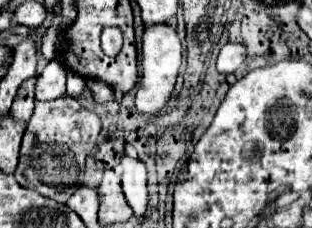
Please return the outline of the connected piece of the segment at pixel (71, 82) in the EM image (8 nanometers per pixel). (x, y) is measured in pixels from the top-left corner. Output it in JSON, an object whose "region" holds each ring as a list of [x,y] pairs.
{"region":[[[67,73],[67,93],[69,93],[71,97],[79,97],[79,95],[83,95],[83,93],[87,93],[87,91],[89,91],[89,89],[87,89],[85,81],[81,79],[81,75]]]}

